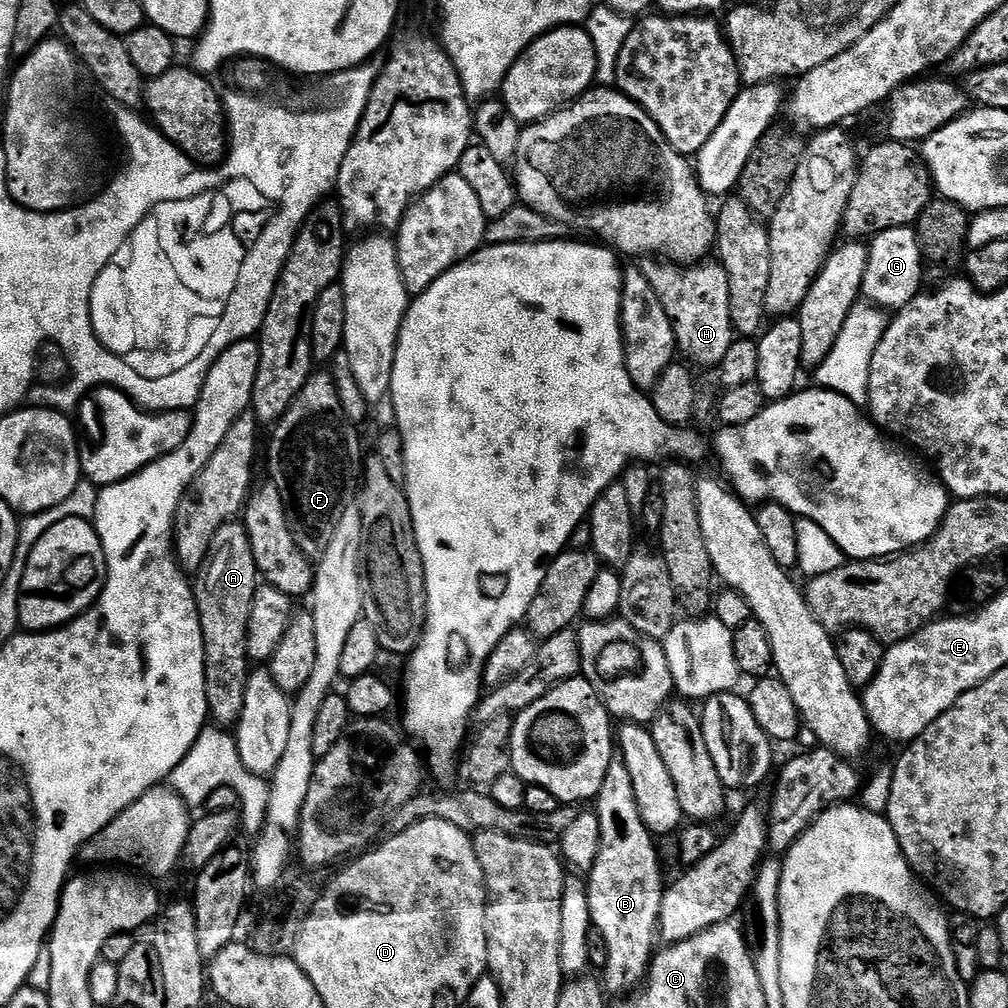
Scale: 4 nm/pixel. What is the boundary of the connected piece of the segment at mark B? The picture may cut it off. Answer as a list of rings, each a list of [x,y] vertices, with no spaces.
[[[613,759],[600,795],[594,801],[594,811],[596,817],[600,819],[600,853],[595,866],[587,873],[586,883],[588,905],[595,931],[597,933],[600,931],[604,935],[604,944],[608,947],[608,961],[604,964],[602,983],[609,993],[628,994],[648,975],[648,965],[652,962],[654,949],[658,944],[660,911],[666,879],[664,880],[663,874],[660,873],[660,856],[656,853],[655,842],[652,841],[655,840],[654,833],[648,829],[640,813],[638,798],[634,794],[634,782],[623,759]]]

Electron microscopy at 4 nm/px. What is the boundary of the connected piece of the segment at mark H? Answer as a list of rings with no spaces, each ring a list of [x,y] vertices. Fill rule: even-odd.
[[[668,262],[665,265],[664,269],[651,269],[650,279],[657,294],[660,295],[660,301],[664,303],[664,308],[676,326],[676,343],[679,351],[683,355],[685,352],[689,356],[687,359],[693,365],[718,366],[722,358],[726,358],[726,350],[730,350],[734,339],[728,272],[722,266],[716,266],[716,268],[684,266],[679,269],[679,276],[676,273],[678,268],[675,263]],[[696,288],[700,288],[700,292]]]

